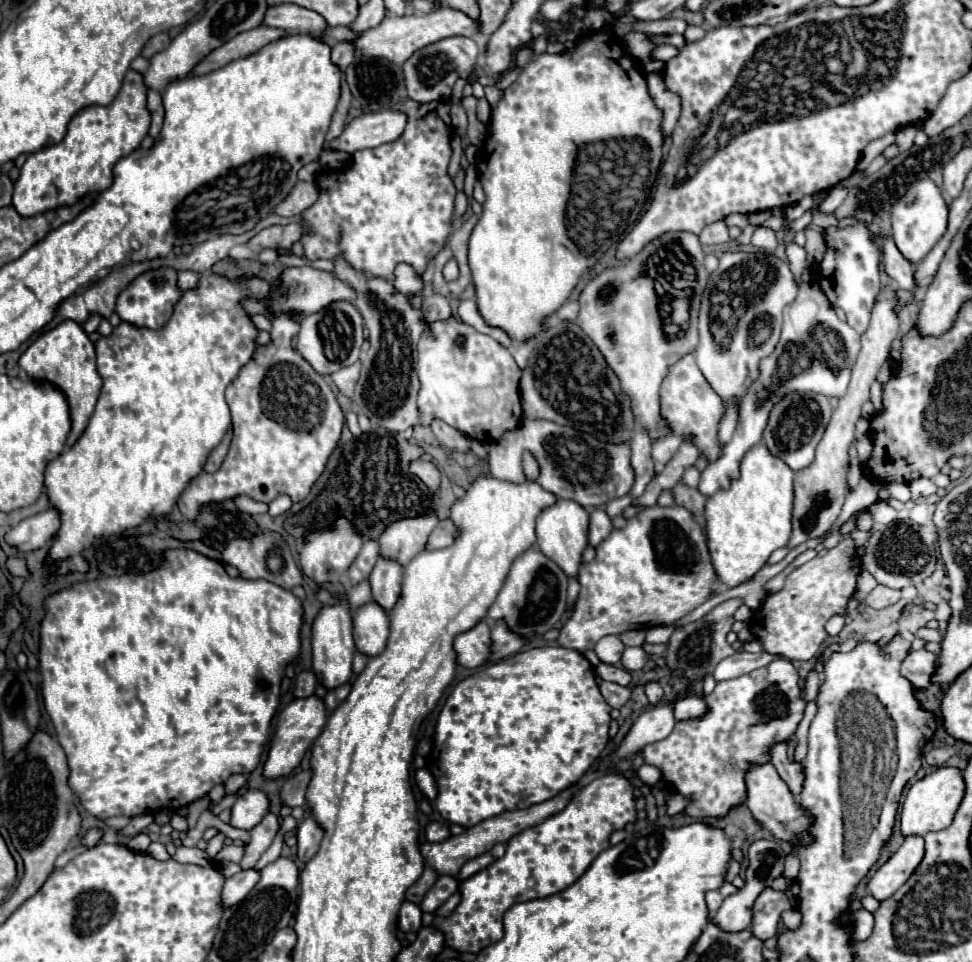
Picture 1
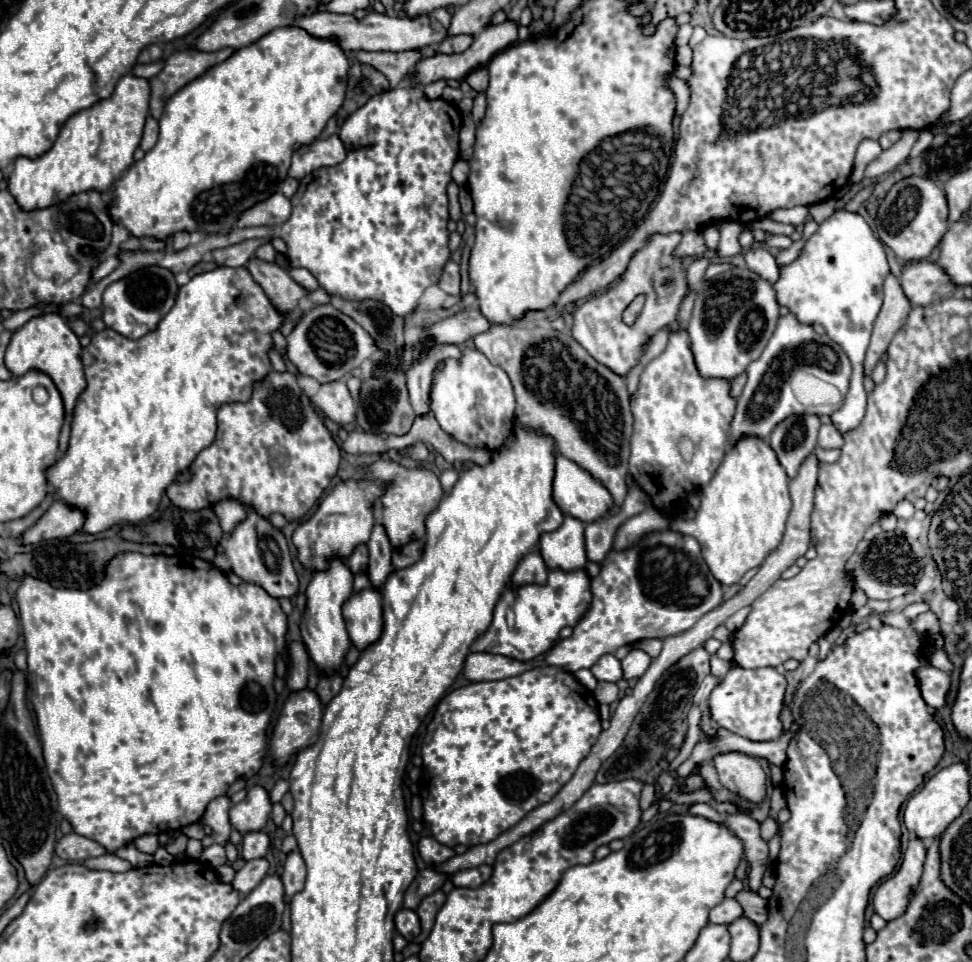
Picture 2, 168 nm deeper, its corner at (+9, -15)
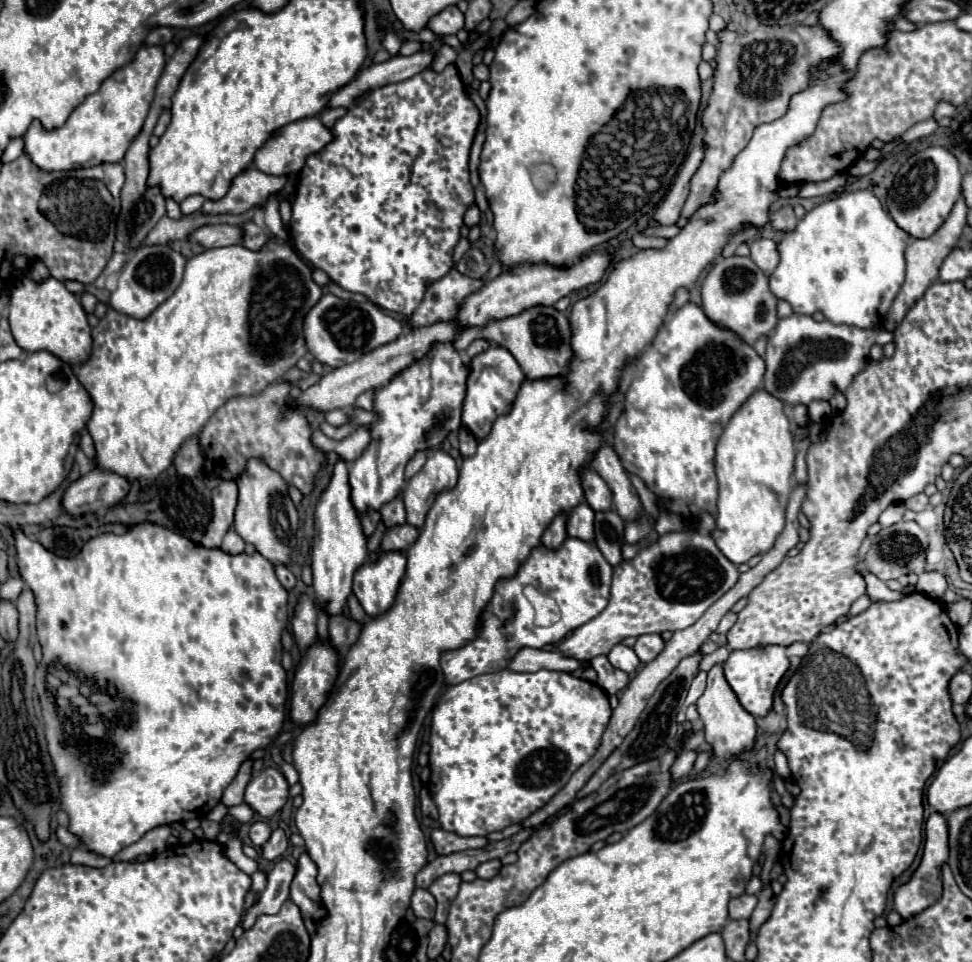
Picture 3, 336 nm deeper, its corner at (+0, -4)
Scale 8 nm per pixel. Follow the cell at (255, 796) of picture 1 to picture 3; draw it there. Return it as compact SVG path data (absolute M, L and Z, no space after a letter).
M269 767L253 777L245 789L245 803L251 805L259 815L273 817L287 801L289 785L281 771Z

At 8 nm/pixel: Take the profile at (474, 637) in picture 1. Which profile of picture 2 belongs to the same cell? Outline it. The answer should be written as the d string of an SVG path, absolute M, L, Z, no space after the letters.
M470 652L464 662L464 676L470 682L484 682L484 680L502 680L510 676L518 676L532 666L526 662L518 662L506 656L488 654L488 652Z

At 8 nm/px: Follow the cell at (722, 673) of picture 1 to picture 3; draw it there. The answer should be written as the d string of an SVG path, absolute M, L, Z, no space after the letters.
M703 671L697 673L697 677L693 679L693 683L691 683L691 687L689 687L685 705L691 705L691 703L695 703L695 701L701 697L701 693L703 693L703 689L705 689L705 679L707 679L707 675L705 675Z

